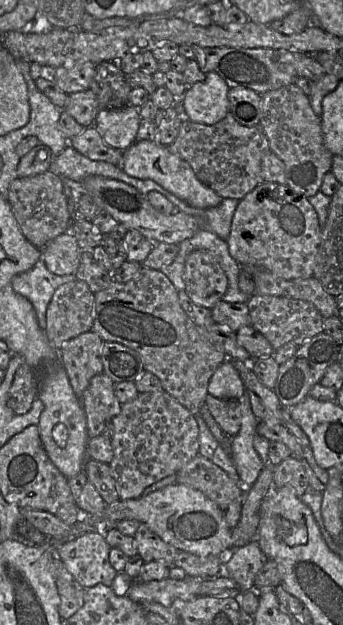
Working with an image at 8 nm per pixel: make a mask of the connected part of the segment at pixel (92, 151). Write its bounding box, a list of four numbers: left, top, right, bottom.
[68,126,124,167]

